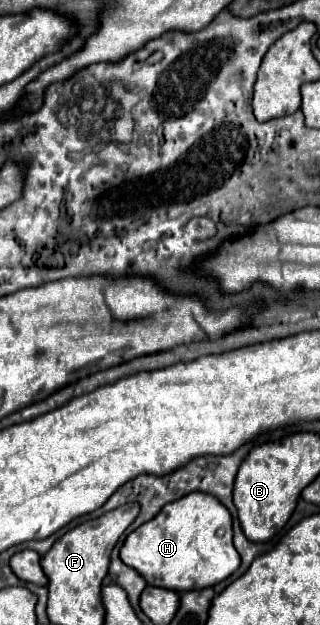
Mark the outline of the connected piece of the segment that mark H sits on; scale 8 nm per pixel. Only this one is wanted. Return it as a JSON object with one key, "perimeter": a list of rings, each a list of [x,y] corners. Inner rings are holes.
{"perimeter":[[[194,492],[166,504],[154,520],[130,532],[120,548],[120,560],[134,568],[150,586],[174,592],[214,586],[240,566],[240,554],[232,544],[230,512],[218,498],[204,492]]]}

